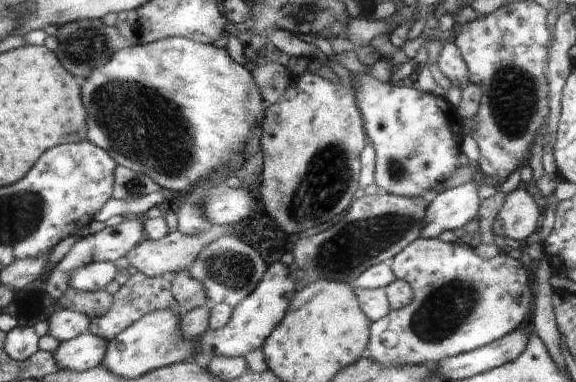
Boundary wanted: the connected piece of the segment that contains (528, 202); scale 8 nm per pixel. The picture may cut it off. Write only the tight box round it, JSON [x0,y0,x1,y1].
[493,188,542,243]

